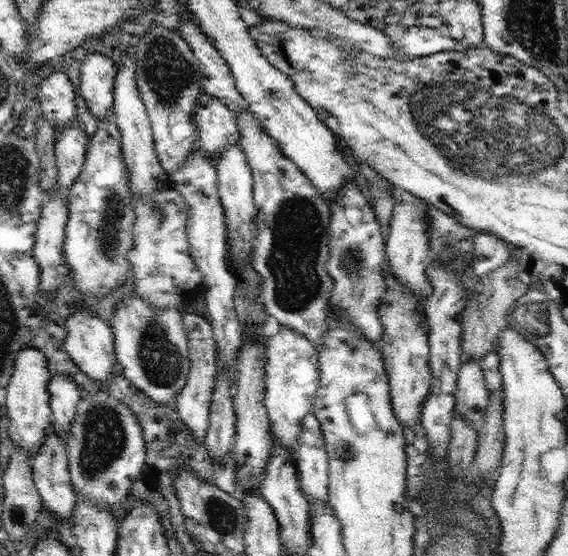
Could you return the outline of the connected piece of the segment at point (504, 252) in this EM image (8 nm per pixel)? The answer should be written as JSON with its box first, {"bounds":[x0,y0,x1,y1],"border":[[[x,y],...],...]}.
{"bounds":[473,233,510,278],"border":[[[476,233],[473,272],[478,278],[489,276],[493,270],[501,268],[510,260],[507,244],[493,234]]]}

